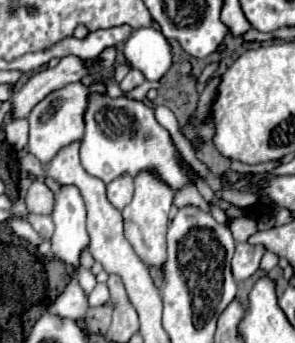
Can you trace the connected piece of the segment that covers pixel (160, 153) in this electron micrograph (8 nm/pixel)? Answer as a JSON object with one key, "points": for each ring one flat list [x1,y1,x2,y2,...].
{"points":[[92,92,84,112,84,128,86,132,80,140,80,162,90,176,100,178,104,184,110,184,124,174,136,178,140,172,152,172,172,190,192,184,196,170,190,164,182,164,168,130,154,118,154,108,146,106,144,102,126,96,110,98,108,94]]}

